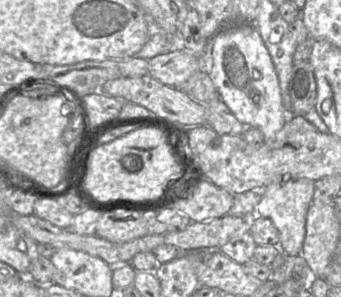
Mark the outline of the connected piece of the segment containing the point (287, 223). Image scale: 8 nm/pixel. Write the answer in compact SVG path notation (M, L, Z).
M292 179L274 182L268 185L261 201L256 207L257 216L269 218L278 229L279 248L286 255L301 254L306 237L307 212L313 201L314 181L309 179Z

